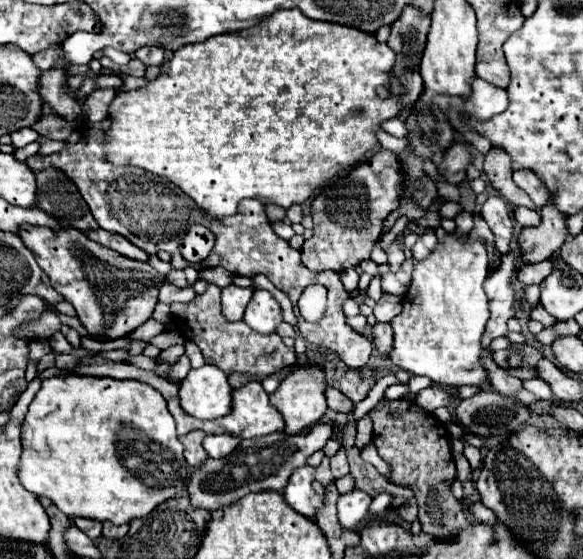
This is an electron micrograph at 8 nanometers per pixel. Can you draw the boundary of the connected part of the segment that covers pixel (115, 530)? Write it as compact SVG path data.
M104 523L104 531L102 531L102 537L106 539L122 539L124 535L128 533L128 525L110 525L110 523Z

